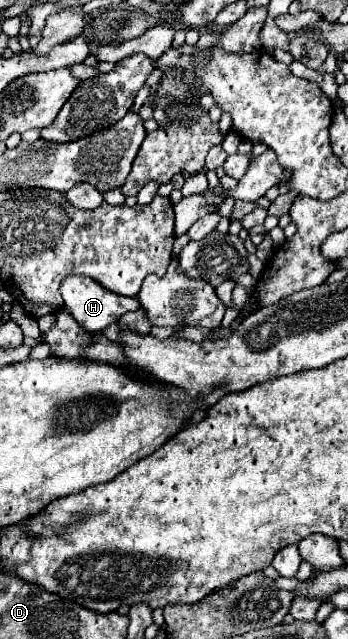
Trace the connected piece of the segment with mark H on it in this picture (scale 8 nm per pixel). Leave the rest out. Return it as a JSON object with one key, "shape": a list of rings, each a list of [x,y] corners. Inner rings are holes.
{"shape":[[[79,275],[65,277],[61,281],[61,295],[63,295],[67,311],[89,333],[103,331],[107,325],[117,323],[119,317],[125,315],[127,311],[137,311],[139,309],[139,299],[137,297],[125,297],[125,295],[117,295],[113,291],[107,291],[97,281],[93,281],[91,277],[79,277]]]}

